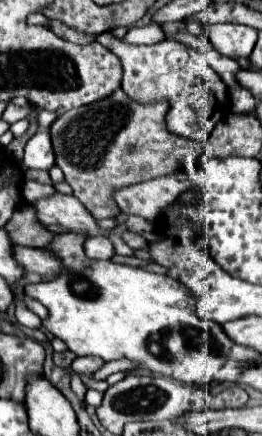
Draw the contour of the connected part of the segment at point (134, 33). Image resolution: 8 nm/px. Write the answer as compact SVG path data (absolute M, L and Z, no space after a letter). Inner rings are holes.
M142 26L142 28L128 28L128 34L122 38L128 44L156 44L164 40L164 34L158 26Z

